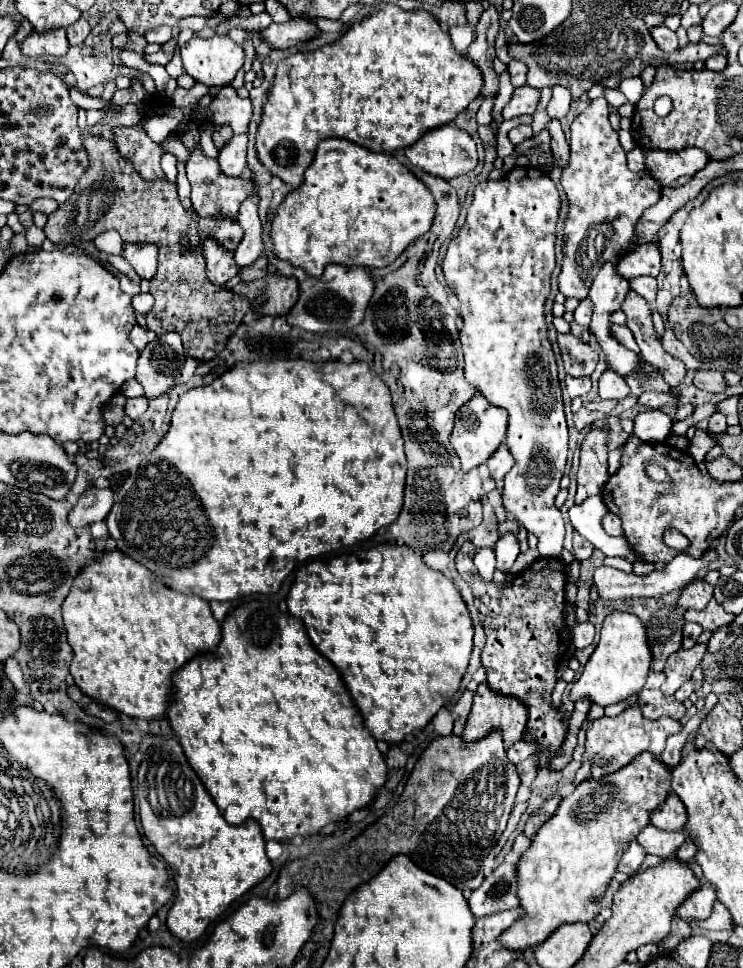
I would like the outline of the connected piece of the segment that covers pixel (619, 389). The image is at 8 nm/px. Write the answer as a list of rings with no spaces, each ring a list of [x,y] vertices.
[[[607,370],[607,372],[599,378],[599,394],[601,394],[601,398],[623,400],[623,398],[627,398],[631,392],[629,392],[629,386],[627,386],[625,378],[621,378],[619,374]]]

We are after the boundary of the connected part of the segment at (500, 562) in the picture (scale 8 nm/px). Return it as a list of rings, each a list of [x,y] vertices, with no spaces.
[[[503,534],[497,544],[495,544],[495,554],[497,554],[497,568],[509,570],[519,556],[519,540],[515,534]]]

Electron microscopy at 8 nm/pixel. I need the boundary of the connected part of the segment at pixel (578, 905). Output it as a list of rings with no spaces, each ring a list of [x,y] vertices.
[[[641,752],[619,772],[599,780],[589,778],[561,800],[555,816],[543,824],[519,860],[519,900],[527,914],[499,936],[503,946],[525,950],[541,944],[563,924],[591,922],[599,914],[599,902],[617,872],[619,856],[649,824],[651,812],[669,796],[671,772],[661,758]]]

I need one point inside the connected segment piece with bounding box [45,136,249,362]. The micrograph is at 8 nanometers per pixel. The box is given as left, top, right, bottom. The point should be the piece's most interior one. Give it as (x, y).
(110, 195)

